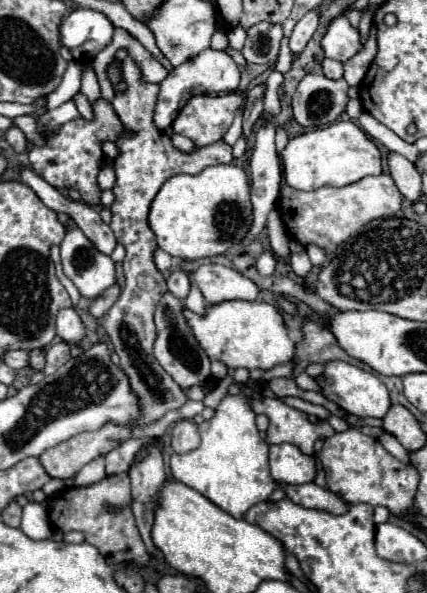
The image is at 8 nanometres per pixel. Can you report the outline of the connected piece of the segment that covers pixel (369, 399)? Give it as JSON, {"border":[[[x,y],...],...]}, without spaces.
{"border":[[[329,361],[325,363],[325,371],[321,377],[317,377],[317,383],[323,387],[323,395],[337,403],[341,409],[345,409],[347,413],[353,413],[357,417],[375,417],[375,419],[383,419],[385,413],[391,407],[389,401],[389,391],[387,387],[369,371],[349,365],[345,361]]]}

